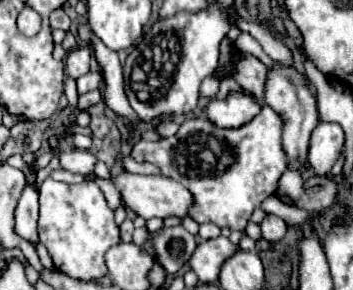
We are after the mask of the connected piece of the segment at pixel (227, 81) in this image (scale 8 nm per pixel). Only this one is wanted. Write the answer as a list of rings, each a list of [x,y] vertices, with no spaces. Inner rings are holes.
[[[232,76],[225,77],[220,82],[219,92],[216,97],[219,99],[226,98],[227,94],[229,94],[232,90],[239,92],[243,91]]]

